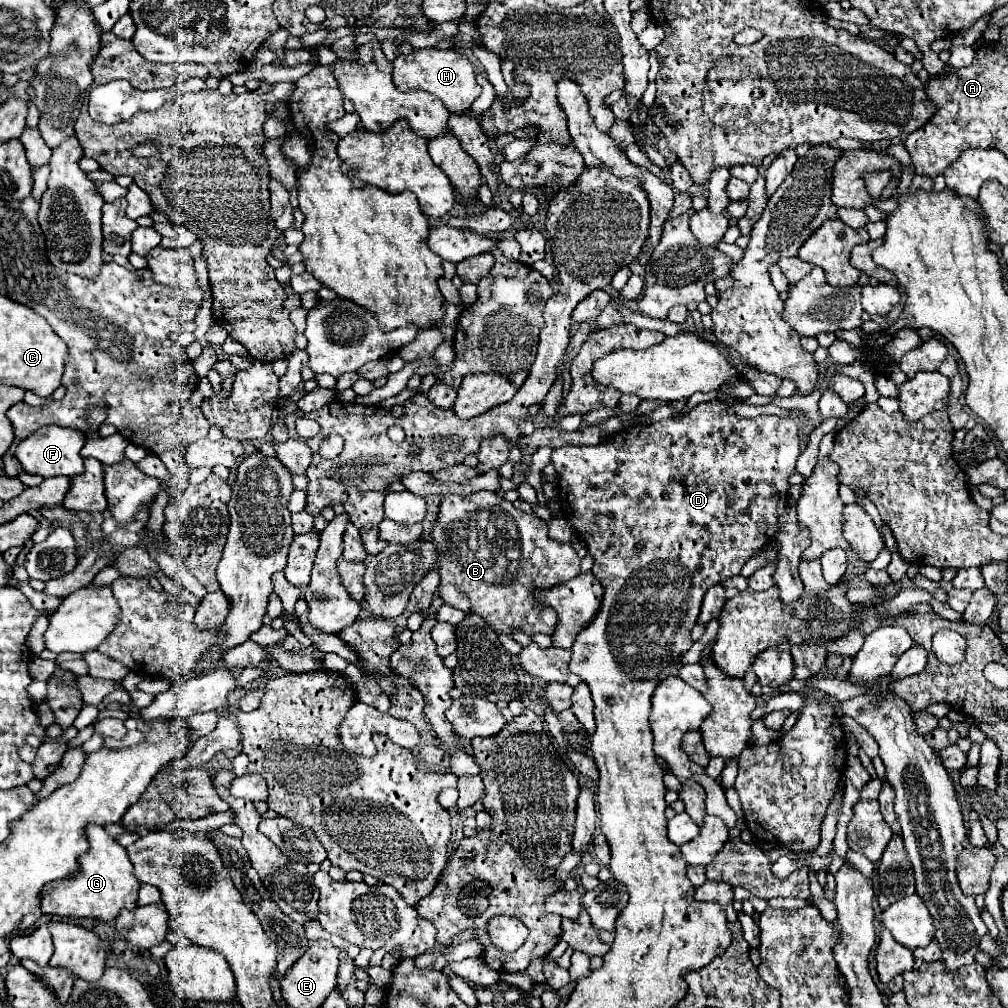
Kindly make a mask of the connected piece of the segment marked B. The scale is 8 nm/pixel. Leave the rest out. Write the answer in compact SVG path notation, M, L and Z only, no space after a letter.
M486 490L474 492L474 494L470 494L470 496L444 496L444 498L442 498L442 504L440 504L440 516L438 516L434 525L430 540L420 538L420 540L416 540L416 542L412 542L412 544L406 544L406 546L402 546L402 544L388 544L382 552L378 552L376 556L370 556L370 558L366 560L366 574L364 574L364 588L366 588L366 592L364 592L364 602L370 606L372 616L374 616L374 618L396 618L396 616L400 616L400 614L404 612L406 604L408 604L408 596L410 596L414 584L426 574L426 570L430 570L430 568L434 566L434 562L436 562L438 574L440 574L440 578L442 578L442 582L440 582L440 596L442 596L442 600L444 600L446 604L450 604L450 606L454 606L454 608L460 608L460 610L464 610L466 614L474 612L474 614L482 616L494 632L506 632L506 634L510 634L512 628L518 628L518 630L522 630L522 632L526 632L526 634L530 634L530 636L536 634L536 632L552 634L552 630L554 630L554 626L556 626L556 614L552 612L552 608L538 608L536 602L534 602L534 598L532 598L532 592L534 592L536 588L550 588L550 586L554 586L554 584L560 584L560 582L570 580L570 578L574 578L574 576L580 574L580 558L576 556L572 544L570 544L570 542L560 544L560 542L552 540L552 538L548 536L548 522L542 520L542 518L538 518L536 514L526 514L526 512L522 512L520 508L516 508L512 502L508 502L504 496L500 496L500 494L496 494L496 492L486 492Z

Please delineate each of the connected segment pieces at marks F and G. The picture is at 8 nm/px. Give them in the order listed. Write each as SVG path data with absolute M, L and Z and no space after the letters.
M46 426L18 444L16 458L22 462L22 468L28 474L38 474L42 478L54 478L54 476L70 476L72 478L72 476L78 476L80 472L84 472L84 460L80 456L84 442L86 442L86 436L78 430Z
M88 824L88 852L78 860L78 872L68 880L44 888L40 894L40 906L44 914L56 914L64 918L98 918L102 922L114 920L122 908L136 908L140 882L134 876L132 864L126 856L126 850L98 824Z

